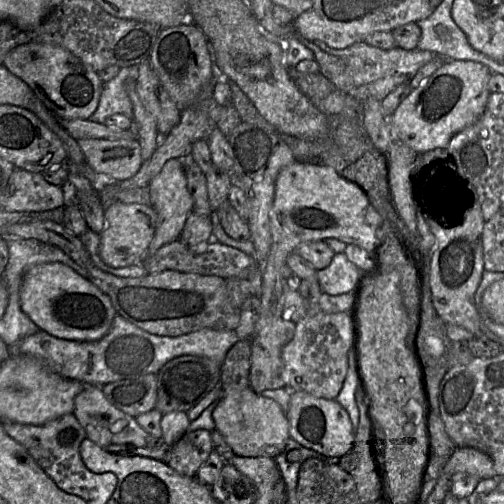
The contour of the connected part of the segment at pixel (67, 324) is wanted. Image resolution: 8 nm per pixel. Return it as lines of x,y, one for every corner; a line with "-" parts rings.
60,262
41,263
26,270
22,278
20,303
22,311
40,330
57,338
80,342
101,339
117,315
108,295
88,278

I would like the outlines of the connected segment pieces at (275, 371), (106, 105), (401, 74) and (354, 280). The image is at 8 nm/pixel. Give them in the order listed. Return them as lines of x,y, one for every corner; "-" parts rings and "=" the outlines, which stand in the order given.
284,311
281,318
272,321
251,338
249,385
256,393
261,394
265,390
286,387
281,353
283,347
293,339
295,328
296,324
292,320
285,318
=
138,66
120,68
114,78
103,82
98,107
90,119
105,123
113,114
123,114
133,119
133,106
125,90
125,79
130,76
136,77
137,73
=
305,40
305,44
314,52
315,60
319,64
319,72
339,90
362,102
367,97
382,101
399,85
409,82
426,63
437,57
431,51
419,48
406,50
397,46
384,50
366,42
357,42
344,49
331,48
324,42
312,40
=
336,253
330,265
317,270
317,278
322,292
340,295
360,290
364,280
361,270
344,253

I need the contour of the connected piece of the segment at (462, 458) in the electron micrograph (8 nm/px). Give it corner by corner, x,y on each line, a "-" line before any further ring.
456,447
443,470
448,475
466,472
480,479
492,478
496,474
490,456
472,447

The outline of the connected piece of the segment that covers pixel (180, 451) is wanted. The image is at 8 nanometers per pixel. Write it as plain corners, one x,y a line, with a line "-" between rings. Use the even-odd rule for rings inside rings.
188,430
169,450
165,463
187,477
195,477
213,449
208,430

